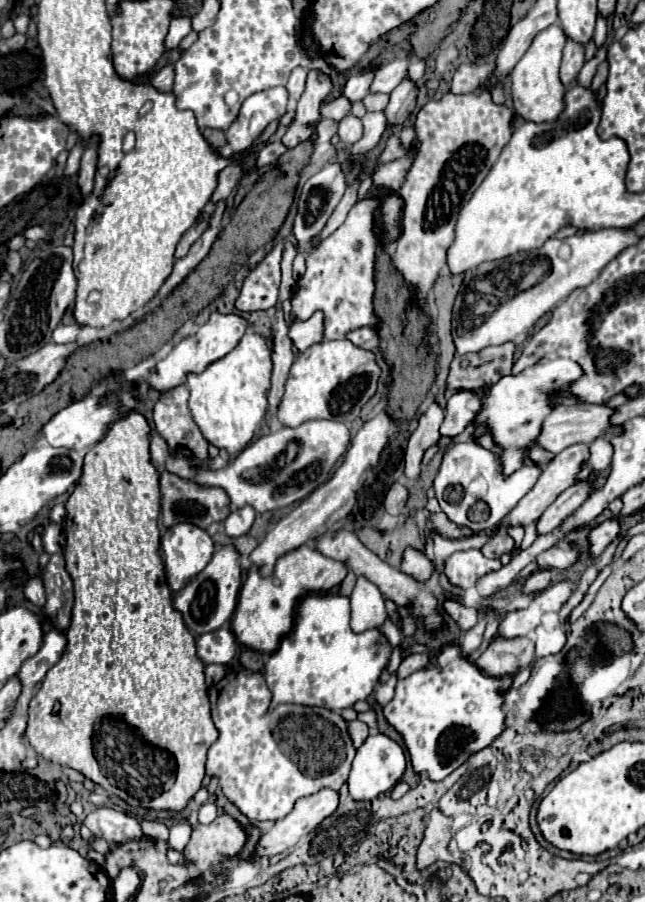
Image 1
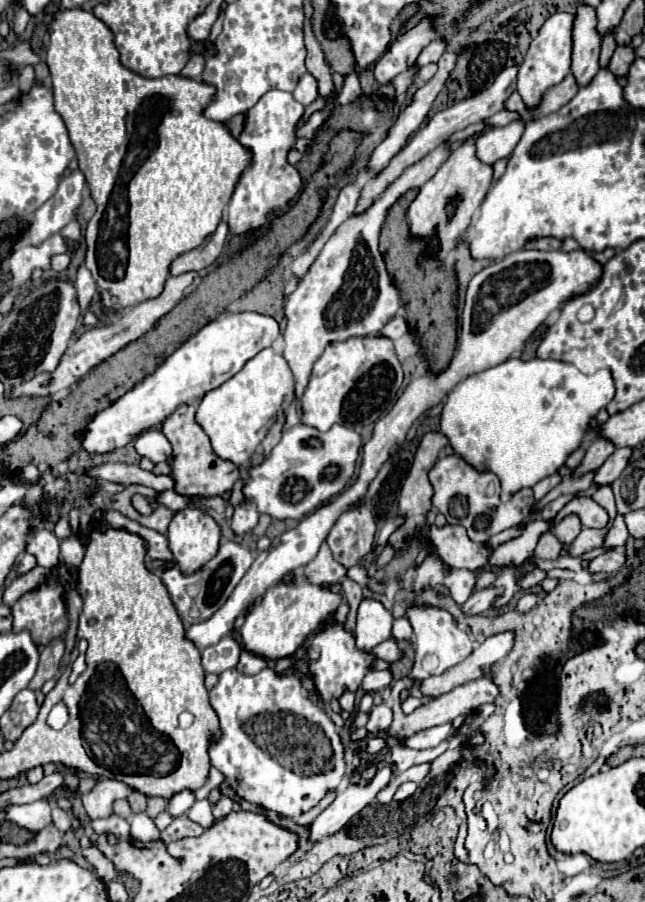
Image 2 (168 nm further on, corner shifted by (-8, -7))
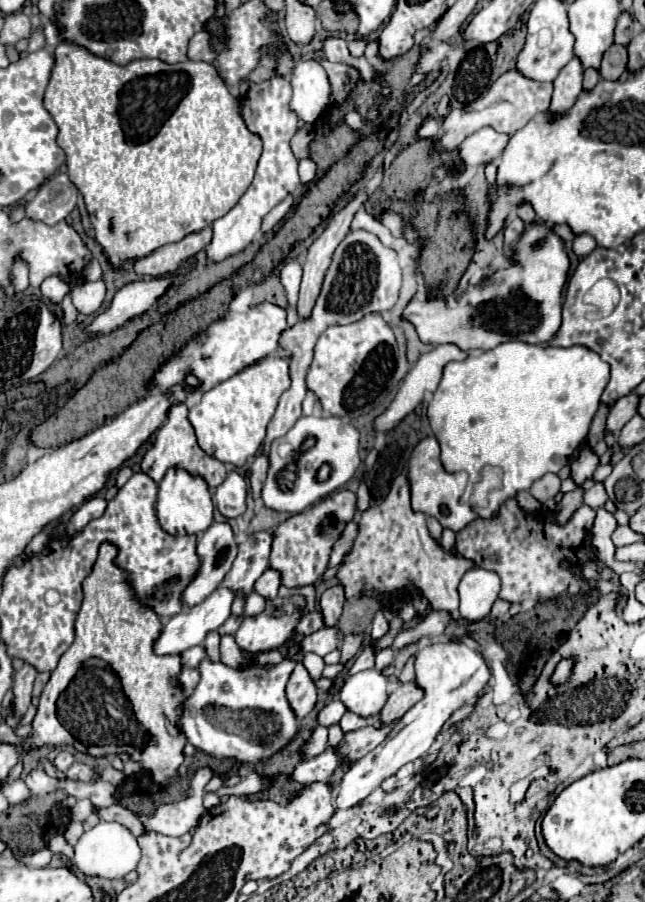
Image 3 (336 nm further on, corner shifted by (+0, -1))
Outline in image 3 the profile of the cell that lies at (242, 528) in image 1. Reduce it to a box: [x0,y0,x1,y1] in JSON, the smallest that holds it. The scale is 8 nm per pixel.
[213,472,247,518]

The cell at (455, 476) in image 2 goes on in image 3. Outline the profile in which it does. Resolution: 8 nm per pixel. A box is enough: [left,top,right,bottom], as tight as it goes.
[409,438,477,532]

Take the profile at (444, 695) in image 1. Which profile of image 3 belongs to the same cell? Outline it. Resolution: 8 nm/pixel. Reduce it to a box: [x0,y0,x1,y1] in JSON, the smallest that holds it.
[339,712,367,732]

